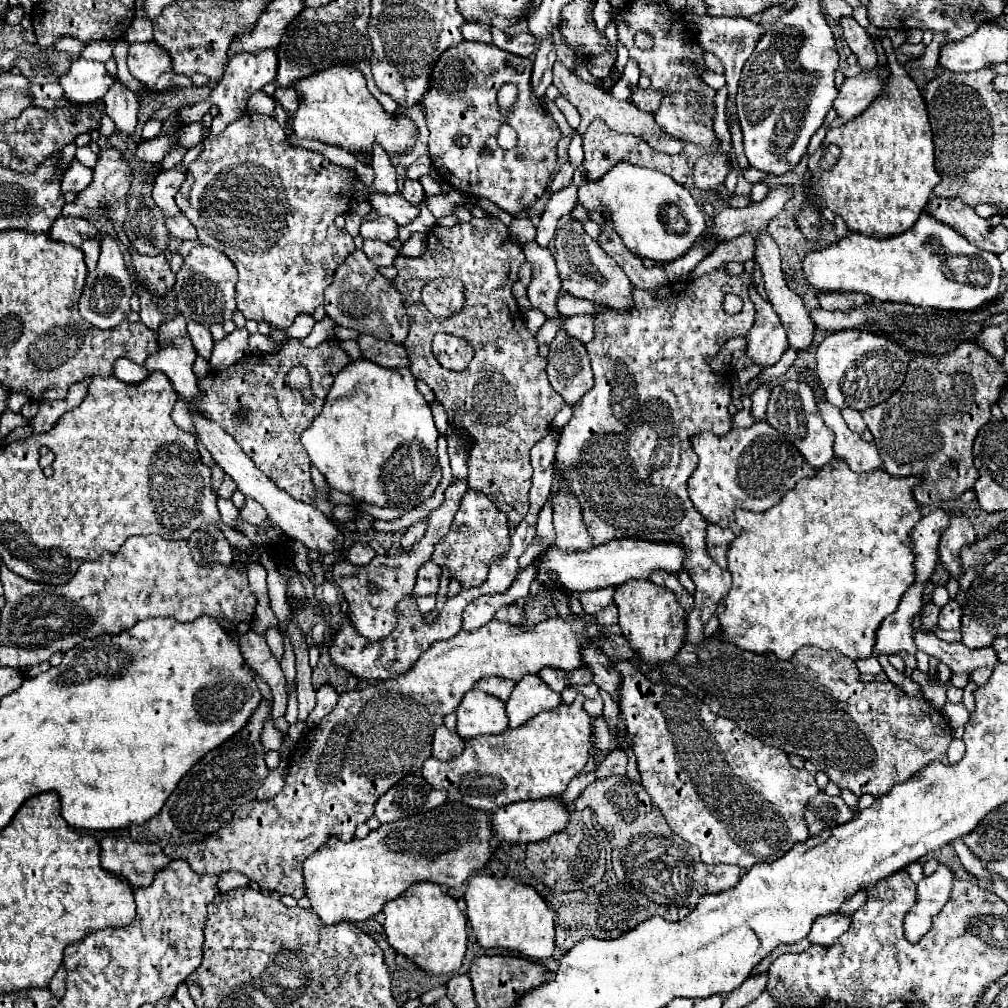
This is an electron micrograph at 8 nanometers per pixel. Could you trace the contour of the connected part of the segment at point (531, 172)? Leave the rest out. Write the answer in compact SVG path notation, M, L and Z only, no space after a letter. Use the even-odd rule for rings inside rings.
M460 41L446 49L436 61L430 73L430 89L420 101L430 131L428 149L438 175L448 185L454 185L454 189L470 197L490 199L510 215L520 213L542 197L550 177L556 173L556 143L562 135L556 121L544 111L540 101L532 97L530 73L530 59L506 53L492 43ZM518 65L524 67L524 73L516 71ZM504 83L518 87L518 99L508 117L500 115L496 103L496 87ZM502 123L508 123L518 133L514 149L502 149L496 143ZM456 135L466 135L468 145L456 145ZM482 145L488 145L494 153L482 157Z

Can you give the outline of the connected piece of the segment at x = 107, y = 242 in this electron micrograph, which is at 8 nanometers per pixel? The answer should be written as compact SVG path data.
M102 233L100 259L98 259L96 269L92 273L88 273L88 277L86 277L84 293L80 297L80 315L98 329L110 329L110 327L120 325L130 313L132 283L134 283L134 279L122 259L118 243L112 237L108 237L106 233Z

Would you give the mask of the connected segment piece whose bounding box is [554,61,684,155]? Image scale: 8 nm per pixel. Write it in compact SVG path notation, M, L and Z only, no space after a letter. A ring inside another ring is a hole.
M560 61L554 63L554 85L558 87L560 95L564 95L564 97L578 109L580 119L582 119L582 121L580 121L580 127L578 127L580 133L584 133L584 131L588 129L588 125L590 125L594 119L602 119L602 121L606 121L606 125L608 125L610 129L614 129L614 131L618 131L618 133L632 133L632 135L636 135L636 137L642 137L642 139L644 139L652 149L656 149L656 151L670 153L670 155L676 155L676 153L682 153L682 151L684 151L682 141L678 141L678 139L670 137L668 133L664 133L664 131L656 125L654 115L642 113L636 105L630 105L630 101L618 101L618 99L614 99L608 91L604 91L604 89L600 89L600 87L596 87L596 85L584 83L582 79L578 79L578 77L574 75L574 71L568 71Z

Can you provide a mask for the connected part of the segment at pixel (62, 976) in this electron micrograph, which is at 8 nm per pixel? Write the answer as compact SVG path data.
M64 965L56 971L56 975L52 977L52 981L50 981L50 985L48 985L48 989L58 997L58 999L62 999L62 993L66 993L66 969L64 969Z

